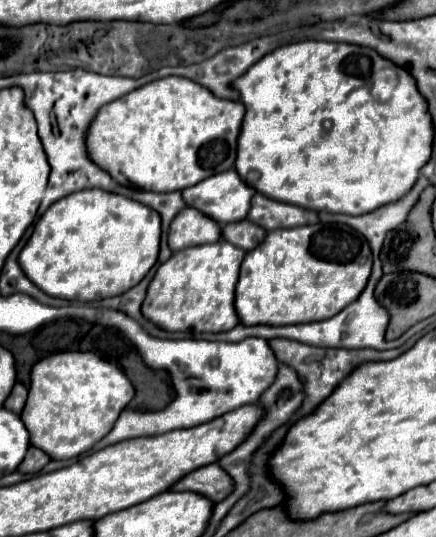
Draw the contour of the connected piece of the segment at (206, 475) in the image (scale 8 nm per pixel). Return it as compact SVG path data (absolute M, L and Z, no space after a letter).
M207 464L203 468L197 468L195 472L189 472L179 482L171 486L173 492L195 492L211 502L221 502L233 488L231 476L219 468L219 464Z

